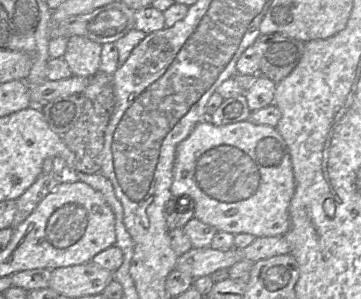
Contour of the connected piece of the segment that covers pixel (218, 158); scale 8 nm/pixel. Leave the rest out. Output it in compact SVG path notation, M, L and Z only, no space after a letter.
M206 118L197 123L191 133L176 148L173 181L170 191L175 198L191 198L194 201L194 217L203 223L214 226L218 231L230 232L234 235L248 233L255 237L284 235L290 228L289 207L295 191L295 178L291 156L283 137L277 131L276 127L257 124L250 119L227 125L215 125Z

